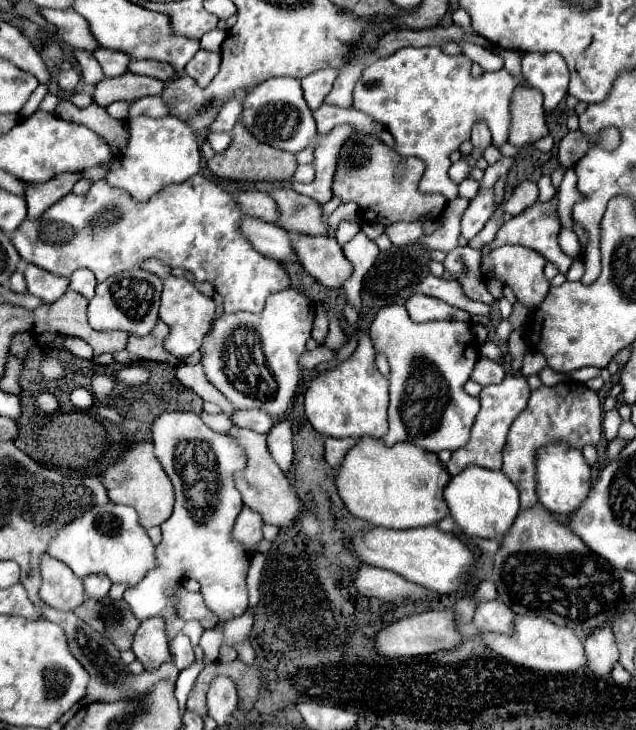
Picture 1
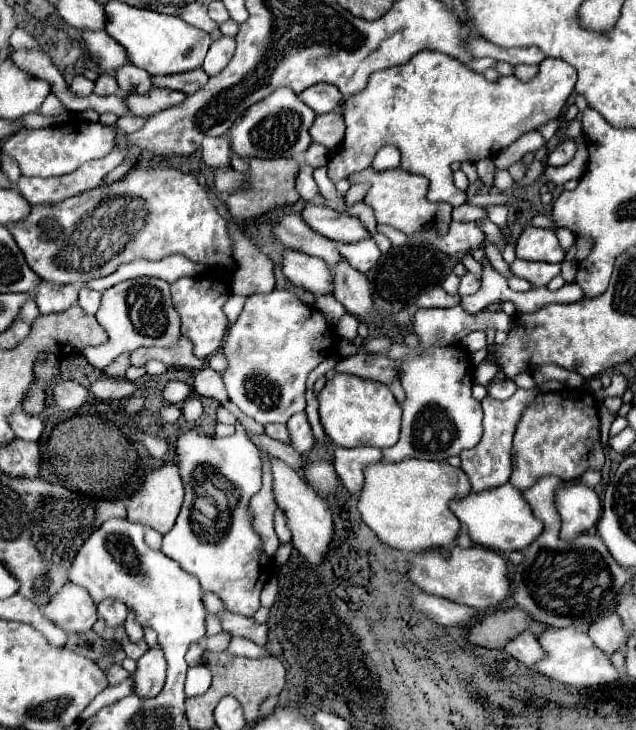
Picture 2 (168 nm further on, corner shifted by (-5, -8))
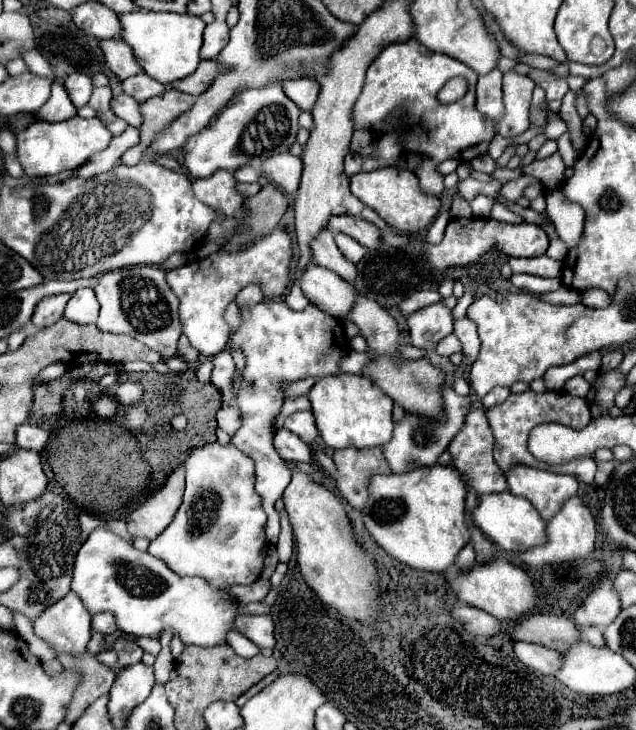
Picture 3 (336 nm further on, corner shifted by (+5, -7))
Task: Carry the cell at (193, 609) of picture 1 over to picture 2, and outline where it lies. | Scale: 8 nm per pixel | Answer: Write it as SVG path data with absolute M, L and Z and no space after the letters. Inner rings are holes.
M220 610L216 616L222 624L222 630L228 632L230 636L248 638L248 640L256 642L258 646L266 644L266 636L268 636L268 626L266 624L256 624L252 618L230 614L226 610Z

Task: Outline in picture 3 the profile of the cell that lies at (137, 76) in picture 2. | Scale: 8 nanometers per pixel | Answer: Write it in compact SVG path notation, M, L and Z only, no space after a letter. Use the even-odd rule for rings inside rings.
M140 73L132 79L124 79L122 87L124 87L124 93L134 97L138 103L144 103L144 101L148 101L156 95L162 95L166 91L166 85L158 83L156 79L148 77L146 73Z

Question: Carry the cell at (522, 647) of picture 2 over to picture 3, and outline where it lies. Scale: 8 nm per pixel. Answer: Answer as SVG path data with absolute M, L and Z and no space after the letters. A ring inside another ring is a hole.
M518 641L518 643L514 643L514 653L526 667L530 667L542 675L548 675L548 677L554 677L558 673L558 669L562 667L562 655L558 651L542 647L542 645Z

